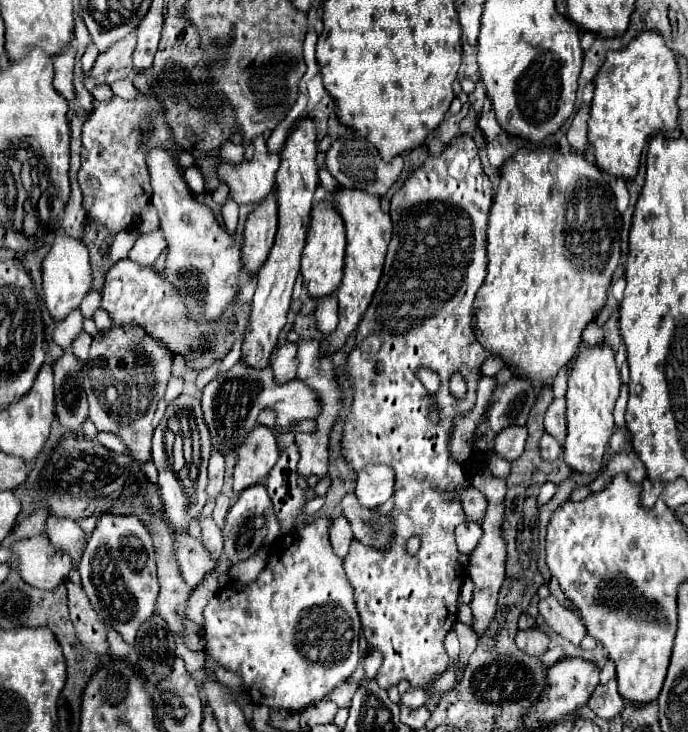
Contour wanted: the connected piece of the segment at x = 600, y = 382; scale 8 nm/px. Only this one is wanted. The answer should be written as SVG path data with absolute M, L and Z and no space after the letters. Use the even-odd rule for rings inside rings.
M581 344L575 356L575 362L569 368L567 380L567 438L563 444L563 458L571 470L593 474L603 468L605 446L615 430L613 422L613 406L619 398L621 376L615 364L615 352L609 344L587 346Z

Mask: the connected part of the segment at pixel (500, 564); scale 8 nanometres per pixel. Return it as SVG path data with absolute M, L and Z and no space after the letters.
M475 470L473 484L487 496L487 514L481 522L483 528L483 538L479 546L469 554L469 564L467 564L467 576L473 582L473 598L471 598L471 630L477 638L481 638L487 632L487 626L491 624L495 616L495 606L497 606L497 594L501 588L501 582L505 578L505 556L507 556L507 542L503 536L503 520L505 520L505 508L503 508L503 498L505 498L505 480L493 478L489 470Z

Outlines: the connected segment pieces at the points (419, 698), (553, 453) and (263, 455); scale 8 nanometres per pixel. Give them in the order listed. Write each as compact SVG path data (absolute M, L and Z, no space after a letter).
M409 688L405 694L401 694L401 704L409 708L419 708L427 700L427 694L423 694L423 688Z
M543 434L541 442L539 442L539 452L541 452L541 458L543 458L543 460L553 462L553 460L557 460L557 456L561 454L561 444L555 442L555 438L551 438L549 434Z
M257 426L251 434L247 434L245 442L237 450L235 464L235 482L233 492L239 494L247 486L263 484L271 468L279 460L279 448L273 436L273 430L267 426Z

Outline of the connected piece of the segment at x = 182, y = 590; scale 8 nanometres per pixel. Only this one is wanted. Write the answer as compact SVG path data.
M155 522L153 526L153 544L157 550L157 574L161 584L161 592L157 598L157 612L167 620L171 632L179 634L181 622L177 620L177 614L183 616L183 606L191 588L179 578L179 572L173 560L169 530L161 522Z

